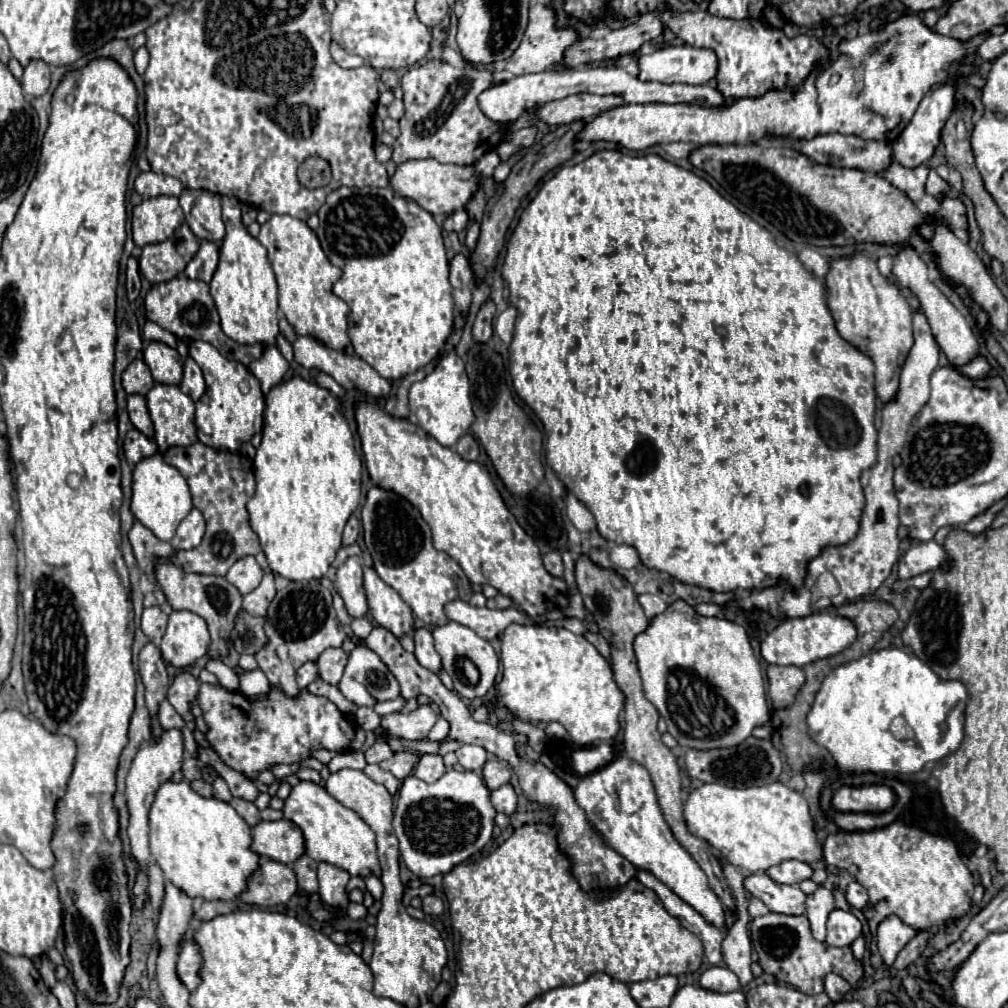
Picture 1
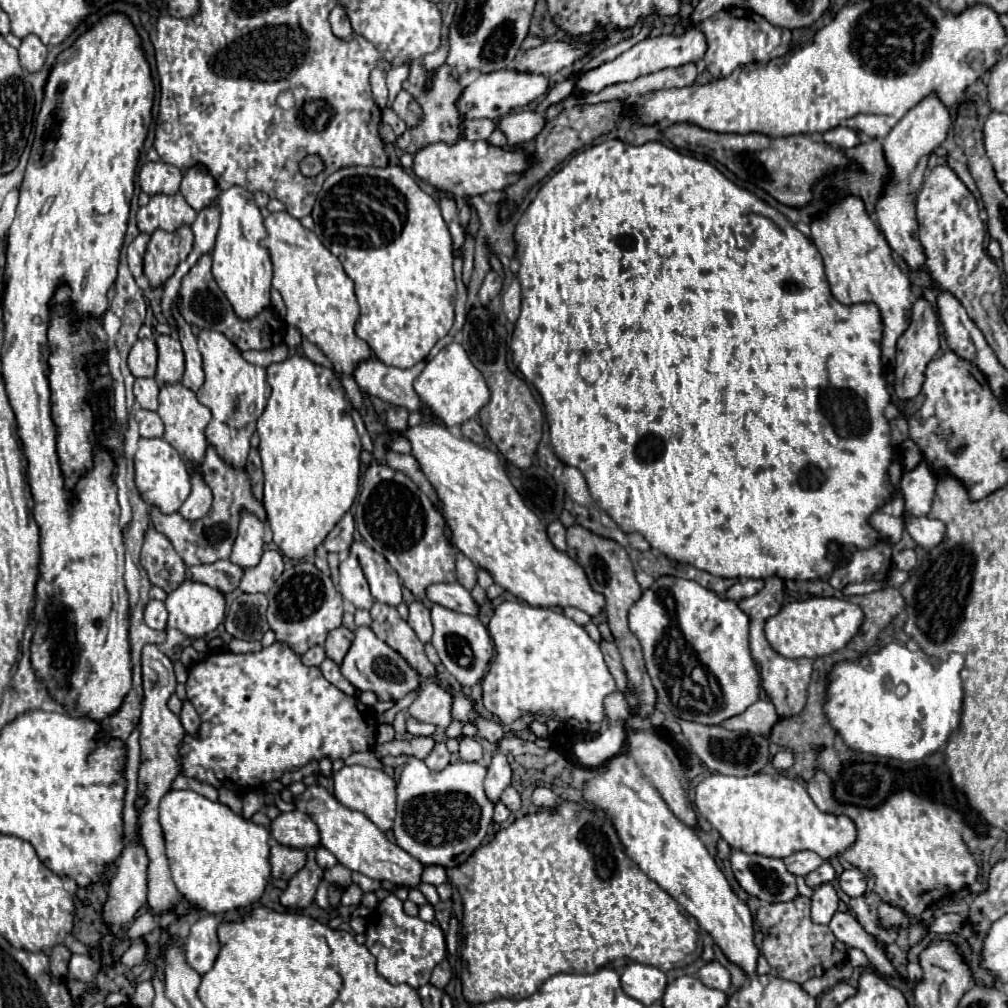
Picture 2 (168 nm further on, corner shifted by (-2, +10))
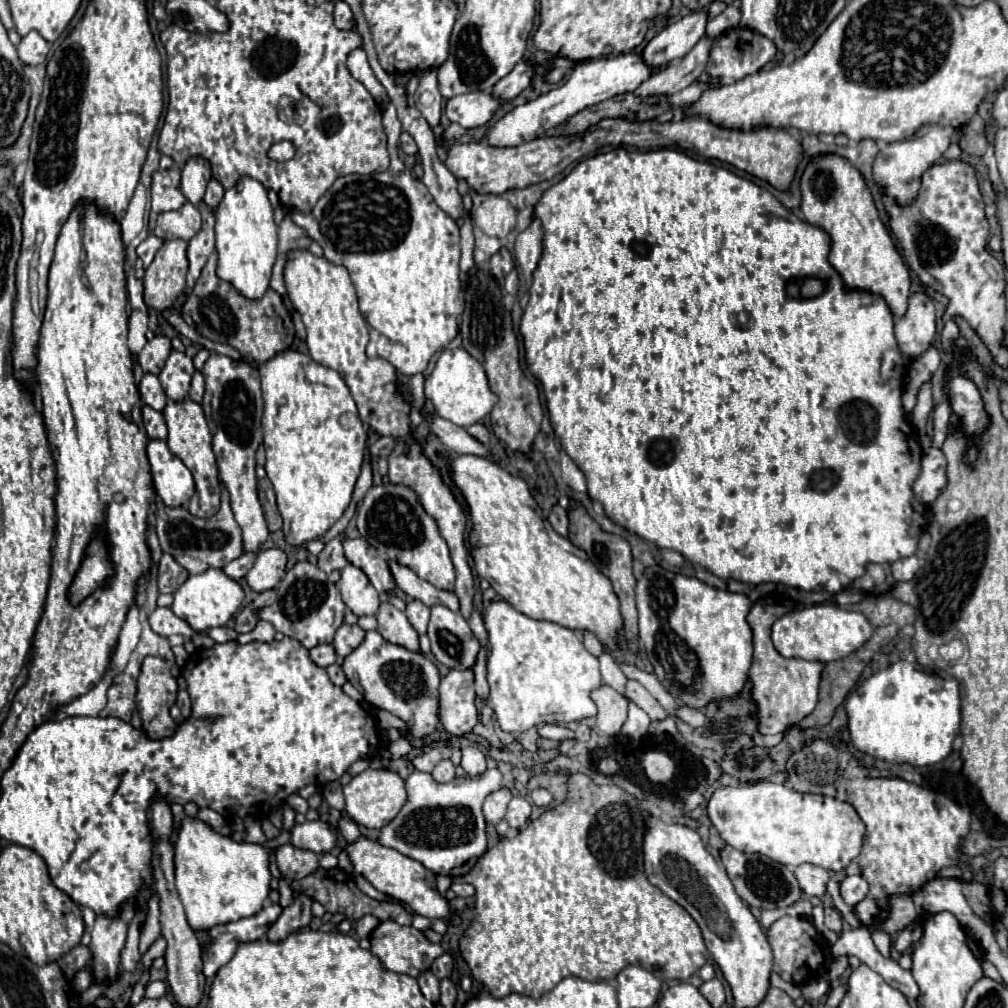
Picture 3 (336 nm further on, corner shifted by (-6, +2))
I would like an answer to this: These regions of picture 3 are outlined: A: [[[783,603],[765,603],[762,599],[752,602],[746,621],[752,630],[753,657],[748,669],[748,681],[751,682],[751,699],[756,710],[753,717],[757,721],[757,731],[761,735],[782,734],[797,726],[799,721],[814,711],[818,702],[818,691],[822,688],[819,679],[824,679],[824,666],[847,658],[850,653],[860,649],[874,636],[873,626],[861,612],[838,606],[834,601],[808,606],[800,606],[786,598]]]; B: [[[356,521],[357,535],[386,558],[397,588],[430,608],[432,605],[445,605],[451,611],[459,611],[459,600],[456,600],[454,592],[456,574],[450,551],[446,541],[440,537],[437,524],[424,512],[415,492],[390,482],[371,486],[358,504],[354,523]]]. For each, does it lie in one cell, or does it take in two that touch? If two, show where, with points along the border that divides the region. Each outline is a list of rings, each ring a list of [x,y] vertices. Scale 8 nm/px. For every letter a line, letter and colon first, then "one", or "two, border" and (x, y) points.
A: two, border (800, 606), (783, 614), (771, 626), (772, 645), (784, 656), (818, 660), (824, 665)
B: two, border (387, 560), (397, 560), (434, 586), (453, 592)

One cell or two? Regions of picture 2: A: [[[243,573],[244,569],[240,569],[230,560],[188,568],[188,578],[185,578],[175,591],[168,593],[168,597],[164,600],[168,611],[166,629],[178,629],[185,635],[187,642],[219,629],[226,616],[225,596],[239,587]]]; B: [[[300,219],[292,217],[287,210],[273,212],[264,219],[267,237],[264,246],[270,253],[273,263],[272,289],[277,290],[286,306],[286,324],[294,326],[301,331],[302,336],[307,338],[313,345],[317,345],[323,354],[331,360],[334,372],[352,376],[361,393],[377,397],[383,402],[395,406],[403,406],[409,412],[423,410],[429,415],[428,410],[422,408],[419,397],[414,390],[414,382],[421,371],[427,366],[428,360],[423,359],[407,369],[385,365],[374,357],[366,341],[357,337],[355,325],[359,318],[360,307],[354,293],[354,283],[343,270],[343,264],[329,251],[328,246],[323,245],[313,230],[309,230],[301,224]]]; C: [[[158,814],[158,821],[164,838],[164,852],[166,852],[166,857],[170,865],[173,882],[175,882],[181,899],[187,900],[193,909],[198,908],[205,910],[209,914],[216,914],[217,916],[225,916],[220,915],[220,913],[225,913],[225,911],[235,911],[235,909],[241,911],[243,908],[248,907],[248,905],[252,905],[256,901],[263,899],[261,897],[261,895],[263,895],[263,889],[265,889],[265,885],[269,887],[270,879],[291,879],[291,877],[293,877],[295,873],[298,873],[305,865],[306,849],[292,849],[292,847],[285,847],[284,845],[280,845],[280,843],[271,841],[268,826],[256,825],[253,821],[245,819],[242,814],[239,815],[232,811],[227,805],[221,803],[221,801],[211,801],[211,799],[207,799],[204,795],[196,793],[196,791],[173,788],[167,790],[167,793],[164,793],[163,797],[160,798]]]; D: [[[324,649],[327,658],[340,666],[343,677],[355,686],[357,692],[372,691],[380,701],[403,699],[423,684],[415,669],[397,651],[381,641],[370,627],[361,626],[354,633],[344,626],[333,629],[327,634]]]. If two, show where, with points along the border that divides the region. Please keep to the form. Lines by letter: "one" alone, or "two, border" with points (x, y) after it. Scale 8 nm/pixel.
A: two, border (187, 578), (208, 584), (212, 588), (216, 588), (224, 596)
B: two, border (372, 353), (359, 360), (351, 368), (352, 375)
C: two, border (271, 841), (269, 844), (269, 876), (271, 878)
D: two, border (354, 633), (351, 644), (340, 665)

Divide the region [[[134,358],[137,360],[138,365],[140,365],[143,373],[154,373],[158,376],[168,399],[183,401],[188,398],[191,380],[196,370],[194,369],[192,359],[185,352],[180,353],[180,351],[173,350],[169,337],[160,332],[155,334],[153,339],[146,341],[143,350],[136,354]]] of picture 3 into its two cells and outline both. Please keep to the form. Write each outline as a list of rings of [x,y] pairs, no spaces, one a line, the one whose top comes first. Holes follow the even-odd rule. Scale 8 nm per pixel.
[[[159,332],[155,334],[153,339],[146,341],[143,350],[136,354],[134,358],[140,365],[143,373],[154,373],[159,376],[172,350],[173,347],[169,337]]]
[[[172,350],[158,376],[168,399],[183,401],[188,398],[191,380],[196,372],[193,365],[185,352]]]

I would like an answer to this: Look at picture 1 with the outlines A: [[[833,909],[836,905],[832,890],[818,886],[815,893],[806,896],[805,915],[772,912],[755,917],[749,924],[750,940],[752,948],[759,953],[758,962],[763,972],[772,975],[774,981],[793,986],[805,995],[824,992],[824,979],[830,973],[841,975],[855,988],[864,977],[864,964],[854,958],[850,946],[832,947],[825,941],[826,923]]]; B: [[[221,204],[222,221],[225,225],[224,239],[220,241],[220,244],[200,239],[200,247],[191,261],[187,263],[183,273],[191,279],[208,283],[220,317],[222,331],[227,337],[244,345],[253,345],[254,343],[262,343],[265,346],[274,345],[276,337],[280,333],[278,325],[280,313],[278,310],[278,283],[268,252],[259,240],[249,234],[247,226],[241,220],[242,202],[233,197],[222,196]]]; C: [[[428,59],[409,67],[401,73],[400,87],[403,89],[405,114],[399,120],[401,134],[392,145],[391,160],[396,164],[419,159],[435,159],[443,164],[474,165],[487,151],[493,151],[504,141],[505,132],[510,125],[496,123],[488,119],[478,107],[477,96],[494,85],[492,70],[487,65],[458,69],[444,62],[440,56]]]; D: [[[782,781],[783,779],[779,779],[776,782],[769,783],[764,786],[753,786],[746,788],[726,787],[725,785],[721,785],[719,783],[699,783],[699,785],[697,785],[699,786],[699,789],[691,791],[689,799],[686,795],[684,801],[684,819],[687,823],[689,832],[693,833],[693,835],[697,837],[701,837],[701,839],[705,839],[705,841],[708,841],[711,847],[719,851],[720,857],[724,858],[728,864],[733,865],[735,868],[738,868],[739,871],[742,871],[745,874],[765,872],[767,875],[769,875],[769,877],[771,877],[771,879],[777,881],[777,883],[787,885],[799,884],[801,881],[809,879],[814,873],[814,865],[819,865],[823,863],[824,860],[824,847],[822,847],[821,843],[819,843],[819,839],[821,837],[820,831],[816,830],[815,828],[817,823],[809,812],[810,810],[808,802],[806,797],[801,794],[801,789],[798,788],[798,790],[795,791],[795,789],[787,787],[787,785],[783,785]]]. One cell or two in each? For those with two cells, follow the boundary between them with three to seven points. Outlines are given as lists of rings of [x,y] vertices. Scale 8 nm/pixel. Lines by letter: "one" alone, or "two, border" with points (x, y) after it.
A: two, border (805, 914), (811, 934), (817, 940), (824, 941)
B: two, border (220, 244), (218, 246), (218, 263), (208, 284)
C: one
D: two, border (813, 865), (803, 860), (790, 858), (774, 864), (763, 871)

